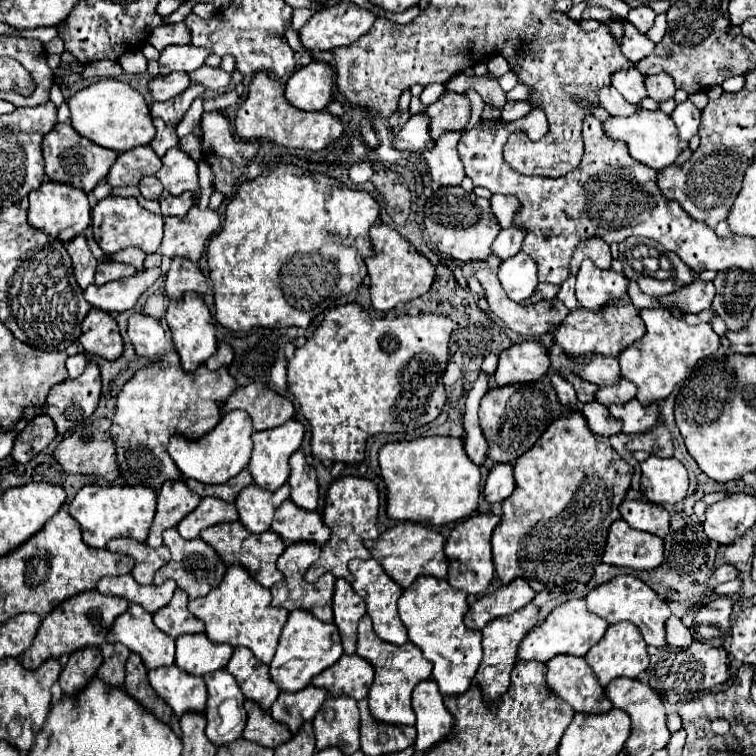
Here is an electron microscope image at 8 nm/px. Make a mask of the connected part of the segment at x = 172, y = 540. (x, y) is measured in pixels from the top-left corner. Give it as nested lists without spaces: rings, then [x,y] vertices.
[[[168,528],[164,532],[164,544],[170,548],[172,552],[172,558],[166,566],[162,566],[156,576],[154,576],[154,584],[160,586],[162,582],[166,582],[168,578],[172,578],[178,588],[182,588],[190,600],[194,598],[200,598],[200,596],[206,596],[212,588],[216,588],[224,574],[226,574],[226,564],[222,562],[222,558],[216,554],[216,550],[212,546],[208,546],[202,538],[196,538],[196,540],[184,540],[176,528]]]

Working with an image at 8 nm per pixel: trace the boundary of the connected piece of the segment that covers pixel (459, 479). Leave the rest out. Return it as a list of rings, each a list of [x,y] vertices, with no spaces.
[[[452,436],[388,442],[380,448],[380,468],[386,482],[388,516],[394,520],[444,526],[468,518],[478,508],[480,468],[464,454],[464,440]]]

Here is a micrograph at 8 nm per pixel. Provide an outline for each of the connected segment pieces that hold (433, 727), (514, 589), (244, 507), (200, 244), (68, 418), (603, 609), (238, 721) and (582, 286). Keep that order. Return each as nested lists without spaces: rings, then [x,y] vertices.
[[[432,678],[420,682],[414,688],[412,710],[416,714],[416,730],[418,730],[414,742],[416,752],[426,752],[444,738],[448,738],[448,734],[452,734],[454,718],[452,714],[448,714],[442,702],[442,694]]]
[[[516,578],[508,586],[502,586],[496,592],[484,594],[482,598],[478,598],[470,606],[464,618],[464,624],[470,630],[482,630],[488,622],[514,614],[516,610],[524,608],[526,604],[532,602],[534,596],[536,592],[528,586],[528,582],[524,582],[522,578]]]
[[[288,482],[274,492],[268,492],[256,484],[246,486],[236,498],[240,522],[246,526],[248,532],[260,534],[270,528],[276,508],[288,498],[290,498],[290,484]]]
[[[194,206],[182,217],[164,218],[164,240],[161,255],[168,258],[184,256],[198,262],[208,238],[220,228],[220,216],[212,208]]]
[[[90,362],[80,378],[68,378],[50,390],[46,414],[54,420],[58,434],[66,434],[96,410],[98,398],[100,370],[96,362]]]
[[[630,574],[616,576],[610,582],[600,584],[586,596],[586,606],[592,614],[604,618],[608,624],[618,624],[622,620],[632,622],[642,632],[648,646],[662,648],[666,644],[664,622],[670,618],[670,608],[662,598],[658,598],[658,594],[650,586],[646,586],[636,576],[630,576]]]
[[[216,670],[204,676],[208,686],[206,704],[206,736],[216,744],[228,744],[242,736],[246,712],[240,686],[226,670]]]
[[[584,260],[576,276],[576,298],[578,304],[588,310],[600,310],[612,298],[626,294],[626,278],[614,270],[600,270],[592,260]]]

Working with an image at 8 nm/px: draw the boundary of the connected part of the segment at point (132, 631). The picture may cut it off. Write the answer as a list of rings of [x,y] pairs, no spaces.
[[[130,604],[130,608],[116,618],[106,640],[120,642],[140,654],[148,670],[174,664],[174,640],[154,626],[152,616],[140,604]]]

